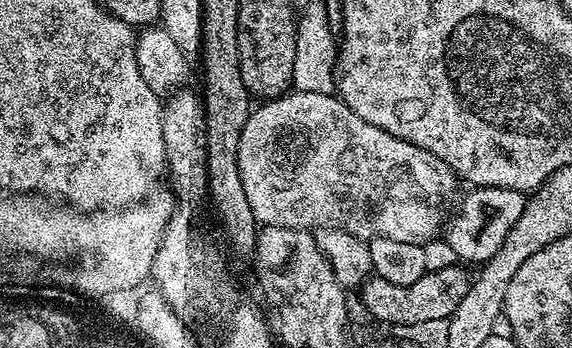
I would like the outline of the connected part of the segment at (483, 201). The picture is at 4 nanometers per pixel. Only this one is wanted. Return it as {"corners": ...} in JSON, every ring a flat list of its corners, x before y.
{"corners":[[476,187,464,198,459,213,450,217,445,228,445,244,454,250,460,261,476,260,476,265,486,264,501,250,507,235,521,218,524,203,524,193,517,190]]}

